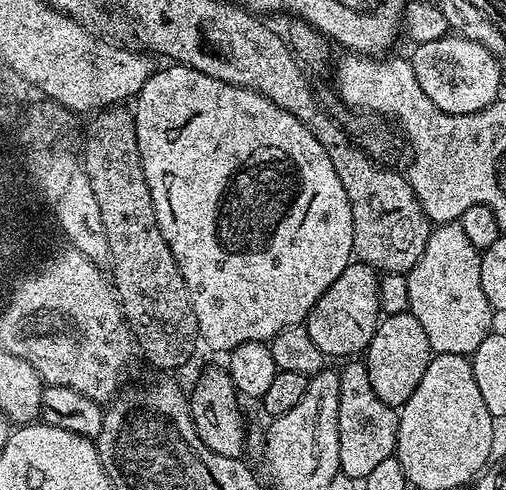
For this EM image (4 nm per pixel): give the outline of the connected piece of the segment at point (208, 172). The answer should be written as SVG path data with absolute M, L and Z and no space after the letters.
M176 62L168 65L170 68L158 67L151 78L147 78L147 82L143 82L143 90L135 97L135 105L132 109L133 121L135 122L135 138L139 142L139 158L141 159L141 169L147 180L147 186L151 192L151 202L155 206L155 218L159 230L163 234L163 238L169 243L171 254L175 258L175 262L181 273L183 274L185 285L189 291L191 298L191 306L195 310L195 318L197 319L197 335L209 348L221 354L227 354L235 346L239 346L243 342L251 342L252 340L264 340L266 342L273 339L275 334L279 334L279 330L283 330L292 324L300 324L308 316L310 310L315 306L315 302L319 302L319 298L331 286L331 282L335 282L335 278L339 278L339 274L343 274L343 270L354 259L353 255L353 223L351 222L351 202L347 202L347 190L343 190L343 182L339 182L339 174L335 174L335 166L331 166L331 158L327 158L327 150L323 150L323 146L319 146L319 138L315 138L315 134L311 134L311 130L307 130L307 126L303 126L303 122L299 122L299 118L295 114L291 114L287 110L283 110L279 106L275 106L275 102L271 102L267 98L263 98L261 92L256 92L250 88L243 86L235 86L223 82L219 78L211 78L207 74L203 74L199 70L190 68L187 64L179 64Z

